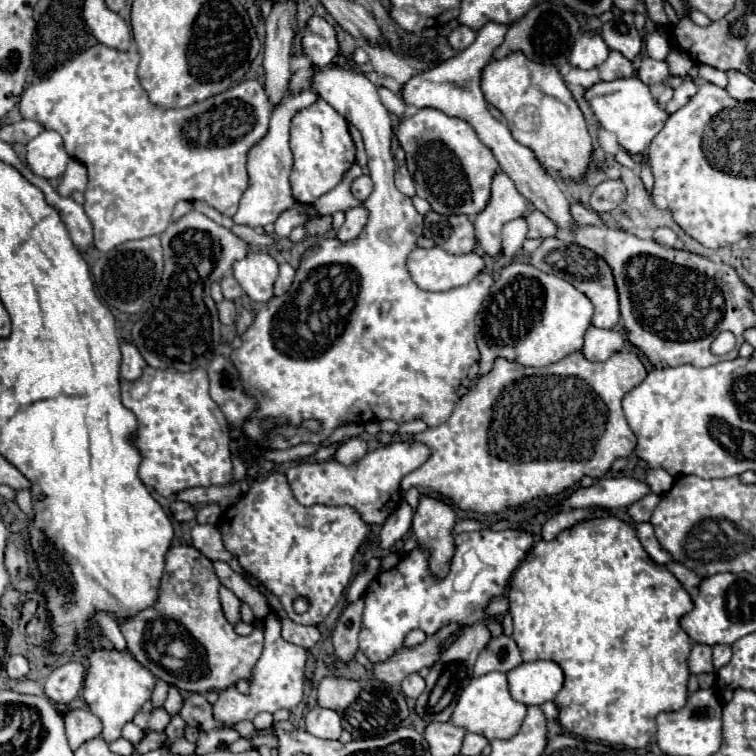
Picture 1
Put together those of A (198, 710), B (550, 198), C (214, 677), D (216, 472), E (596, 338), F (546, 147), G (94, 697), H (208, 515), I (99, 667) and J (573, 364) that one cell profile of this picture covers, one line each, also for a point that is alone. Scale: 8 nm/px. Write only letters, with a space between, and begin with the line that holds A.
A
B
C
D
E
F
G I
H
J

